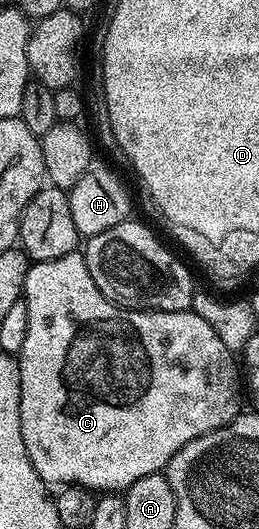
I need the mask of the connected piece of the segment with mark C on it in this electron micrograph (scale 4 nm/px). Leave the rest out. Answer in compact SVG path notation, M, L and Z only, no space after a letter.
M79 250L66 253L66 257L54 257L54 261L33 262L24 281L22 301L28 310L26 341L18 356L20 361L20 420L22 441L34 469L49 485L76 483L93 493L120 493L138 477L163 472L168 463L190 441L211 431L217 431L234 421L241 414L240 391L242 395L242 371L234 352L226 345L210 324L194 310L187 311L134 311L109 303L108 298L94 285L94 277L86 269L86 261Z

